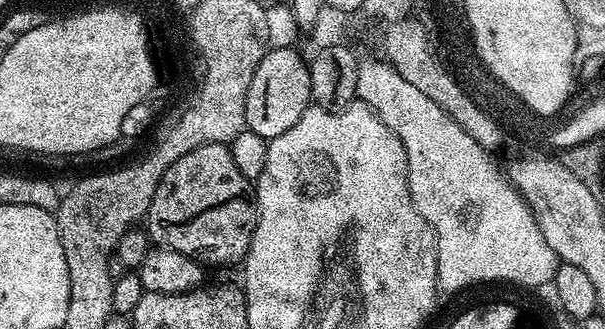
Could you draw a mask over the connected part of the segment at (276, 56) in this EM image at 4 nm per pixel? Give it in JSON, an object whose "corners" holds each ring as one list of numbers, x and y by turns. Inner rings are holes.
{"corners":[[287,48,266,49,263,60,259,60,259,68,255,68,255,76,251,76,251,88,247,88,247,108,245,109,245,124,251,132,259,132,266,140,275,136,283,136,287,128,291,128,303,116,303,112,311,105,311,76,309,62,301,59,300,49]]}

